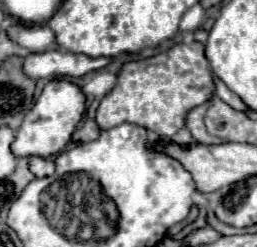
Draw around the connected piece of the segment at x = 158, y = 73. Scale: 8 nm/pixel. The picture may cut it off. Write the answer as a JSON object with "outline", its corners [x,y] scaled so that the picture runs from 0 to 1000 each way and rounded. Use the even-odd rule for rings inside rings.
{"outline":[[[774,170],[681,178],[588,235],[494,251],[455,308],[447,356],[393,405],[370,494],[393,526],[502,494],[626,559],[665,559],[704,526],[728,453],[805,413],[821,389],[837,389],[837,340],[798,235],[798,186]]]}

